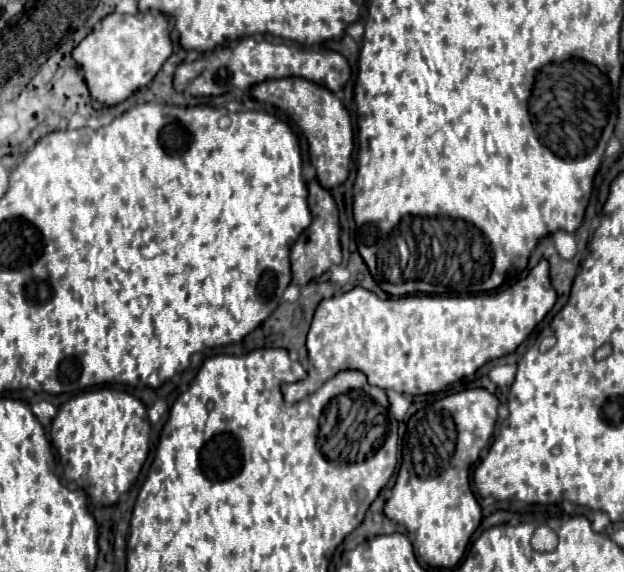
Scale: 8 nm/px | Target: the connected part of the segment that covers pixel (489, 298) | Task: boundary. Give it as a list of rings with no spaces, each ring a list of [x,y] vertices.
[[[545,259],[525,279],[499,291],[473,297],[419,294],[379,299],[373,291],[355,287],[339,297],[323,299],[307,335],[309,375],[303,381],[281,387],[285,401],[301,401],[345,369],[363,371],[371,385],[385,391],[393,389],[407,395],[443,391],[443,387],[473,375],[487,361],[513,353],[557,301]]]

